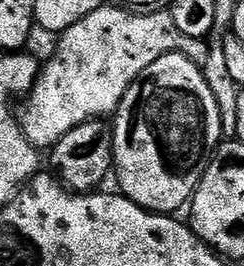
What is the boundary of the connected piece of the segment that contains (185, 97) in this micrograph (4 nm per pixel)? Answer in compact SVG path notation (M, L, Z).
M170 53L161 55L157 63L145 67L145 71L131 84L129 91L119 100L119 107L113 114L113 132L111 134L111 150L115 156L113 162L114 180L119 180L122 196L128 197L133 203L137 203L142 209L147 209L151 213L161 213L164 215L178 214L178 209L188 204L195 195L195 188L199 186L199 180L203 178L203 172L207 170L207 163L212 156L213 150L220 144L222 138L222 121L218 111L217 101L213 97L213 92L209 89L205 81L202 68L192 58L186 57L183 53Z

